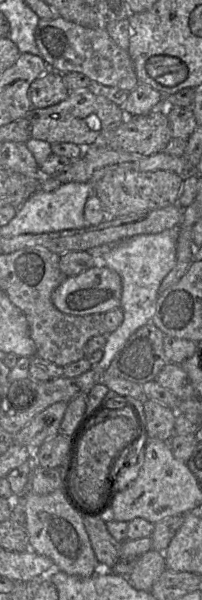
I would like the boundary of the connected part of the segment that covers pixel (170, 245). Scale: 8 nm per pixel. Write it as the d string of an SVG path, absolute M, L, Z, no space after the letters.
M174 227L156 234L136 235L115 244L88 251L95 254L99 263L117 272L122 281L120 308L123 311L123 322L114 332L107 334L103 357L91 367L91 370L99 375L109 368L113 358L128 338L138 328L152 321L161 283L176 264L177 239L178 227Z

